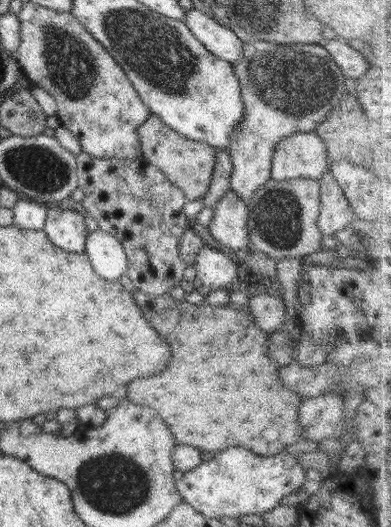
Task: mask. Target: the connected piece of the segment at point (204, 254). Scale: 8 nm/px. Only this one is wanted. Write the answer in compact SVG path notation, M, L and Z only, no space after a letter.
M205 245L198 251L193 265L196 278L202 282L204 290L225 290L239 278L237 265L226 254Z

